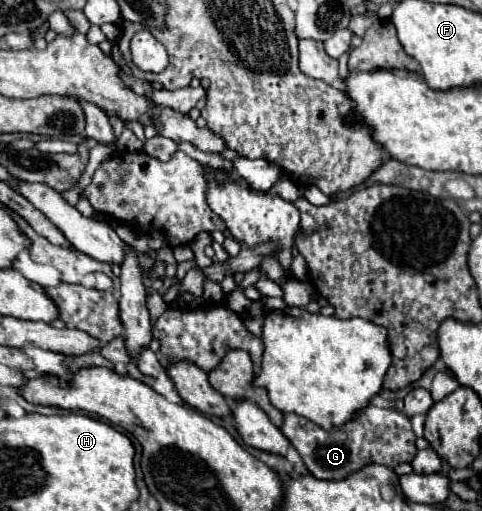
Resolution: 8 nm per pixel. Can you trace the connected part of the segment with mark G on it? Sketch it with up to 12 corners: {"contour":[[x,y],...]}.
{"contour":[[366,406],[324,430],[284,414],[282,432],[320,480],[418,452],[410,420]]}

